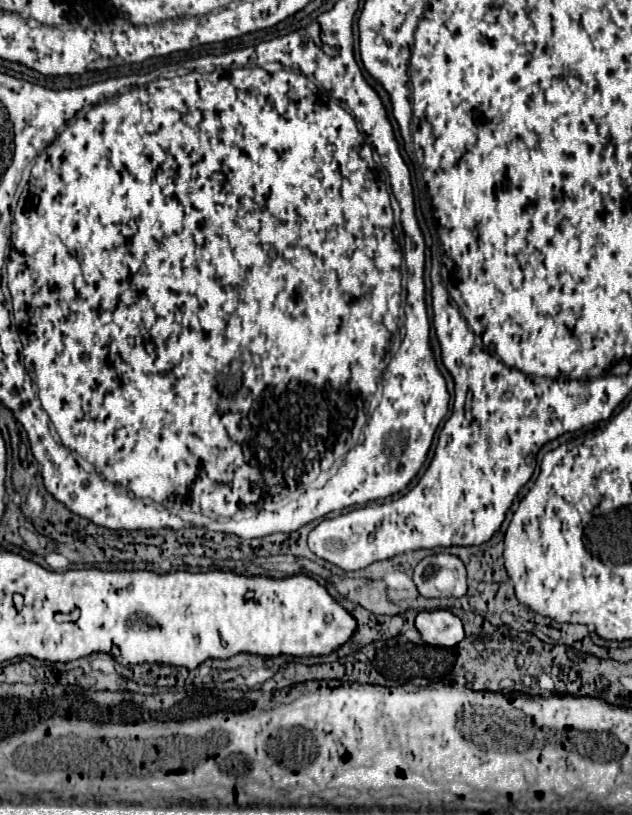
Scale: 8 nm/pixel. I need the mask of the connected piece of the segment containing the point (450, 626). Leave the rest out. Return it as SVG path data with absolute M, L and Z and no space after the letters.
M446 609L418 613L416 629L420 631L422 639L430 645L454 647L464 639L462 621L452 611Z

